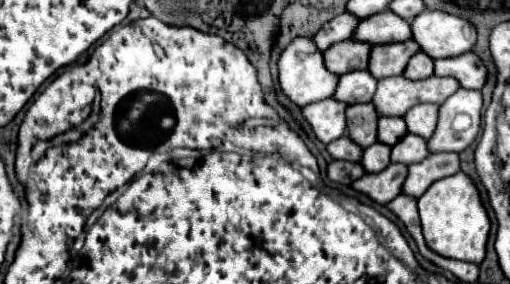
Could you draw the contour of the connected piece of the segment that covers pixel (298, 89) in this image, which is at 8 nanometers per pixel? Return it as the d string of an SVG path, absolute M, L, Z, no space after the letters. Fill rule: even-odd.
M296 37L280 55L280 61L278 61L280 87L300 107L314 103L314 101L322 101L326 97L332 97L336 91L338 79L340 79L340 75L326 69L324 55L312 37Z

